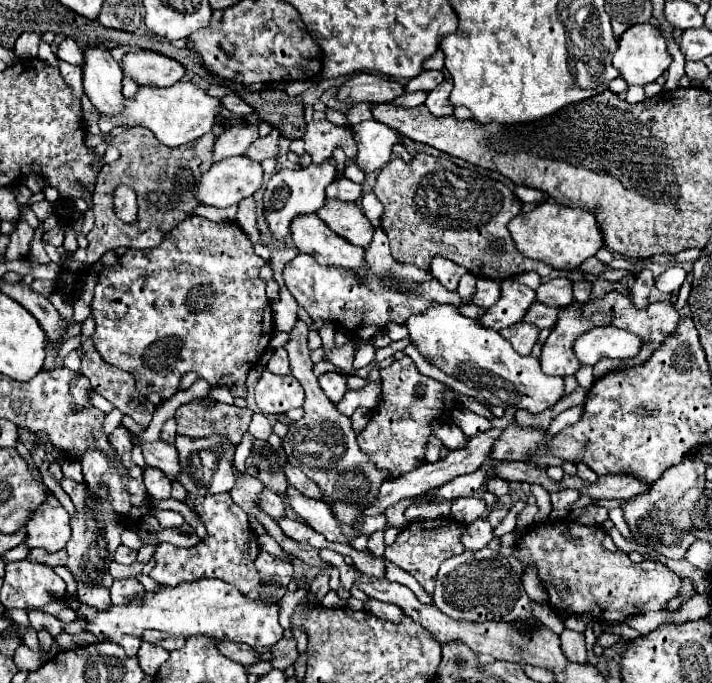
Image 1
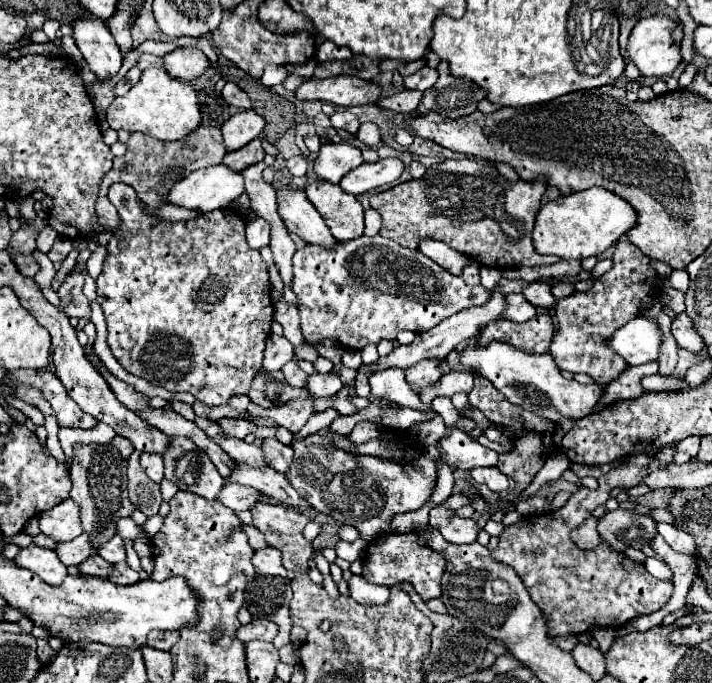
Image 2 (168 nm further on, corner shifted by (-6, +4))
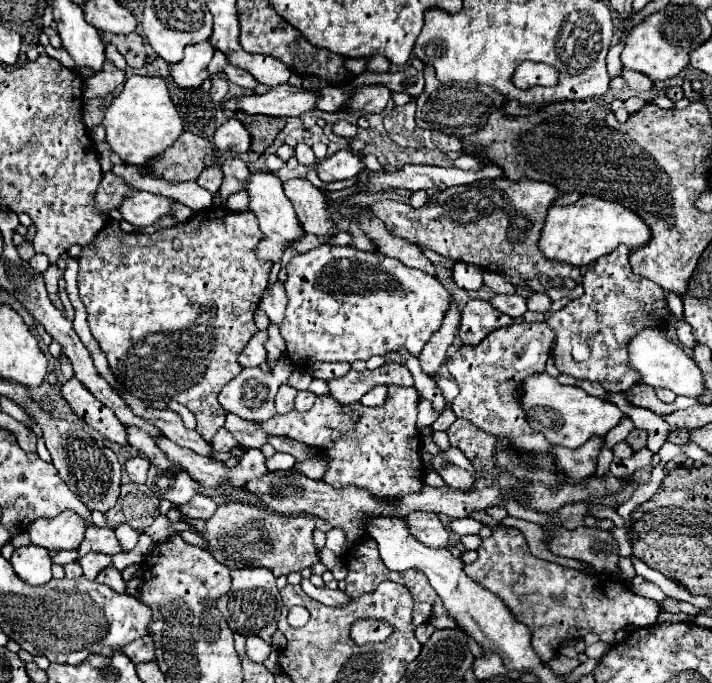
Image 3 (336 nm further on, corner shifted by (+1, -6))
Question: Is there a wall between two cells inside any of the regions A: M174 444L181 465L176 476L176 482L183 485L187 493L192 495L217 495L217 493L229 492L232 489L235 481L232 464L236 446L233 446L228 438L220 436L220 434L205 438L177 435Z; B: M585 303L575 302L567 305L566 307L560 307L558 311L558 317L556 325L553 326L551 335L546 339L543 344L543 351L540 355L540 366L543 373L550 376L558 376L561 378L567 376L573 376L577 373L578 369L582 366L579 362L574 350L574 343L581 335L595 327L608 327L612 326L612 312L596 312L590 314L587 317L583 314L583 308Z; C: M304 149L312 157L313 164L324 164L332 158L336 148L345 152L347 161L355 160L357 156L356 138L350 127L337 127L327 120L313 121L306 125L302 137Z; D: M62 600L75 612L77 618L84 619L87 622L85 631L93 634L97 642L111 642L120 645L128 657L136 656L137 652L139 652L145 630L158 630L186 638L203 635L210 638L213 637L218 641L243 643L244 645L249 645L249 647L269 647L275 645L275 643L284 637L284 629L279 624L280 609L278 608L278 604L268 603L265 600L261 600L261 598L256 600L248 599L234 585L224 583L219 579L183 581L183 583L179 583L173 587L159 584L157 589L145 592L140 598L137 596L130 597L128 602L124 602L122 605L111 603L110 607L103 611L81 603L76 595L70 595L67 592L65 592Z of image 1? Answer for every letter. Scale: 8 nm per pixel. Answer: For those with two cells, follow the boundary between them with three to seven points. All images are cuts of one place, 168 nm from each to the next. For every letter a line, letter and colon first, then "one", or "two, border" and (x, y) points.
A: one
B: one
C: one
D: one

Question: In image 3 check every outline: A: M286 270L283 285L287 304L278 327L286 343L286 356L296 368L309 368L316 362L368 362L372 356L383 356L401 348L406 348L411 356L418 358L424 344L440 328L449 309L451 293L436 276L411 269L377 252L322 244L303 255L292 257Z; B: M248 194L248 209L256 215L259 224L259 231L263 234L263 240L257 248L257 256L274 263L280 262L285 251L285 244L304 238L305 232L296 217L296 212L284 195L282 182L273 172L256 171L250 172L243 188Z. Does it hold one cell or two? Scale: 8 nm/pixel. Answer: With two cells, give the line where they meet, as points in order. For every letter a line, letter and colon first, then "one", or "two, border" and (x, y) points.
A: one
B: one

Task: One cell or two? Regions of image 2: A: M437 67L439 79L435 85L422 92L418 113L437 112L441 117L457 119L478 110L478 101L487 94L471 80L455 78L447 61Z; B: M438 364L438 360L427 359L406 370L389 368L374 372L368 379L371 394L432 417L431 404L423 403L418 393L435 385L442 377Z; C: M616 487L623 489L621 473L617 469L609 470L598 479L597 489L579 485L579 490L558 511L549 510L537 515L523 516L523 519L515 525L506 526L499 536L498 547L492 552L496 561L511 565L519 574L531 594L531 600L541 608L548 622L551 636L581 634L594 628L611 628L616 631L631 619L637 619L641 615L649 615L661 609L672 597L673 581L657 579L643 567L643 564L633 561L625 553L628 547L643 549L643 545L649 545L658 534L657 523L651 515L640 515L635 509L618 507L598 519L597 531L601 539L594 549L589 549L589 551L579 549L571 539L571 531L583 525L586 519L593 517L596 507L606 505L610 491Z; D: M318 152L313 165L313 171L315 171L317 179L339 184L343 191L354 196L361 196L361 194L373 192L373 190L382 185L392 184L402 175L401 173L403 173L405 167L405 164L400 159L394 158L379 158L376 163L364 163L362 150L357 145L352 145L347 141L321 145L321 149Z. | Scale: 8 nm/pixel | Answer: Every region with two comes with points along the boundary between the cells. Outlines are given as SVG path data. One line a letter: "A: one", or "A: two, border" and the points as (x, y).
A: one
B: two, border (404, 370), (406, 382), (417, 394)
C: two, border (601, 538), (606, 540), (615, 549), (624, 552)
D: two, border (363, 163), (352, 168), (338, 183)

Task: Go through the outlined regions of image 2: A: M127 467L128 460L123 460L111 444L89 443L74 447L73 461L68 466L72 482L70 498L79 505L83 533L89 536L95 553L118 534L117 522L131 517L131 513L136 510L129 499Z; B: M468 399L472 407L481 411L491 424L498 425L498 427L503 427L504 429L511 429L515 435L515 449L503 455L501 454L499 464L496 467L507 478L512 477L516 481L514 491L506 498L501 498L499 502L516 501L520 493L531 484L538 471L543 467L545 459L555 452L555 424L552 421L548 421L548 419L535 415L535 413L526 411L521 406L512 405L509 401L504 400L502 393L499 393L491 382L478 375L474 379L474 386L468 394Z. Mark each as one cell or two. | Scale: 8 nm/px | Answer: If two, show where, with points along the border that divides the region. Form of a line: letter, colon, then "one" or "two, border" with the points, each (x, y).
A: one
B: one

